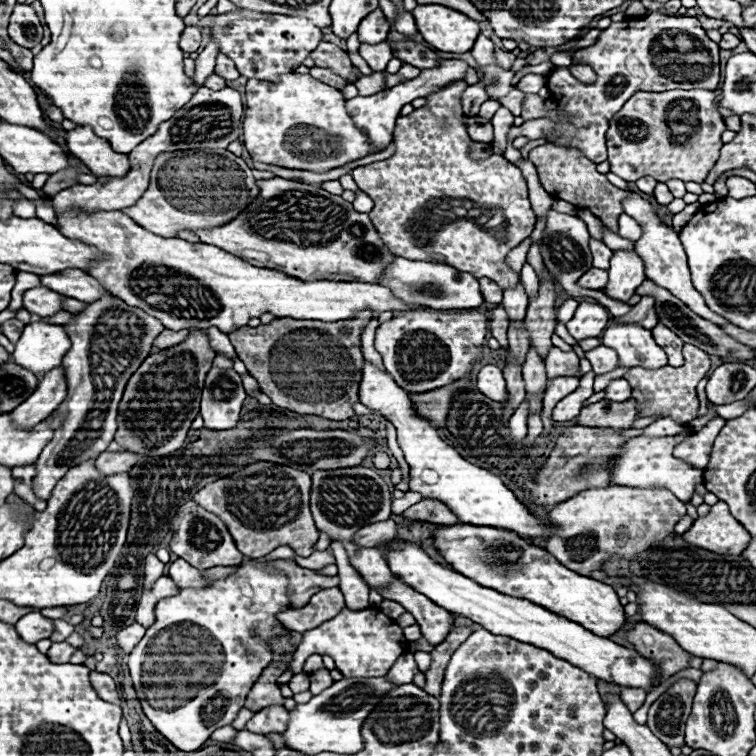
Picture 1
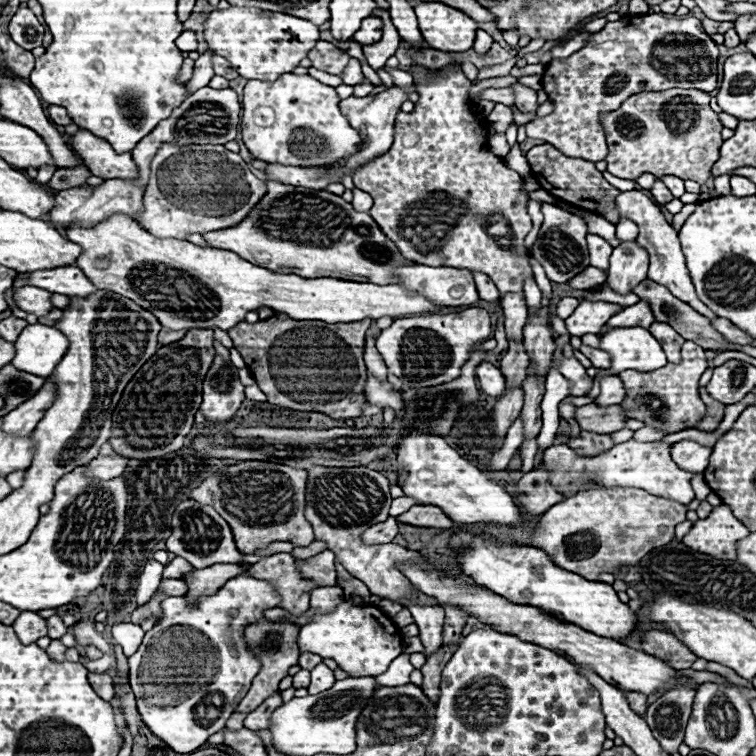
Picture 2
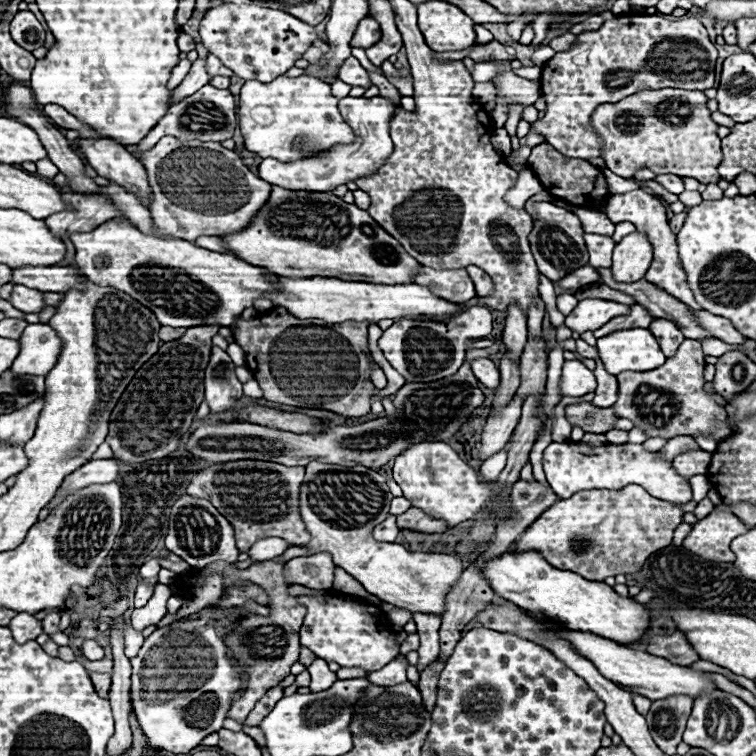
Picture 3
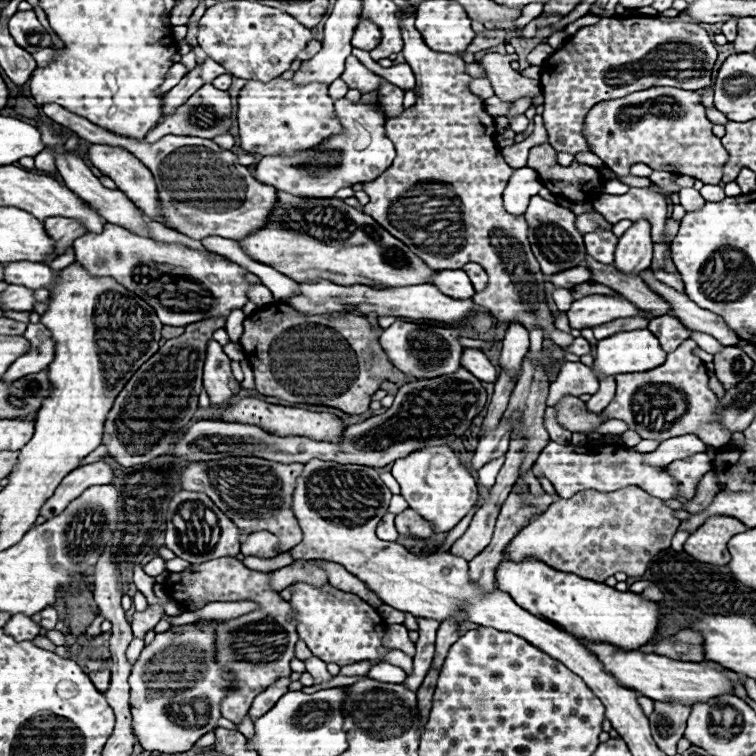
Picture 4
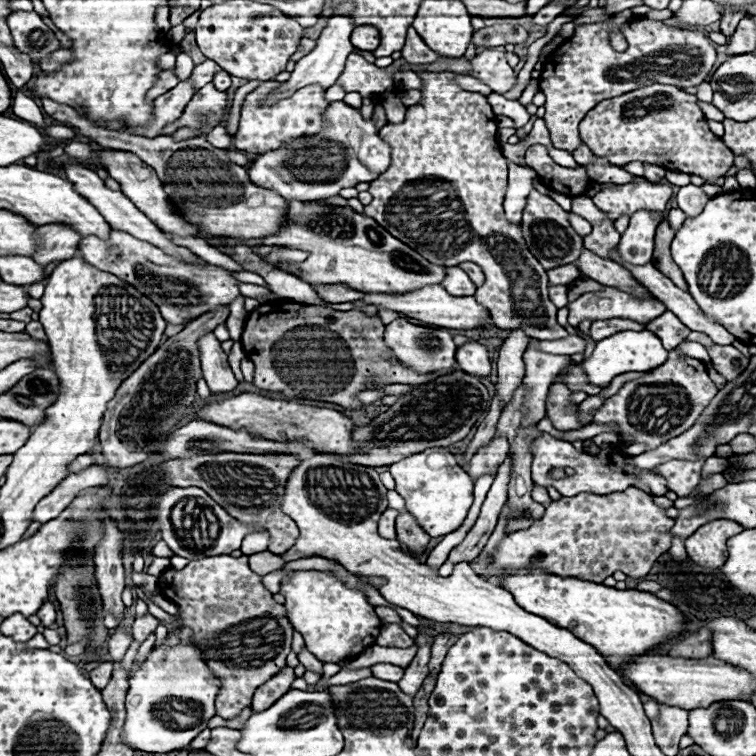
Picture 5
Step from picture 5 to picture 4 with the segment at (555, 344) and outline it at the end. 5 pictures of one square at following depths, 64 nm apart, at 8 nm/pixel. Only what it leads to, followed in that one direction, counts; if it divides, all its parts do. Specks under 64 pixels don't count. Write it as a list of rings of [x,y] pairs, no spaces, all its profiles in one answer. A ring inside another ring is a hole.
[[[578,336],[578,338],[574,338],[572,346],[566,348],[564,352],[572,352],[572,354],[576,354],[576,356],[586,356],[586,354],[592,352],[592,346],[590,346],[582,336]]]

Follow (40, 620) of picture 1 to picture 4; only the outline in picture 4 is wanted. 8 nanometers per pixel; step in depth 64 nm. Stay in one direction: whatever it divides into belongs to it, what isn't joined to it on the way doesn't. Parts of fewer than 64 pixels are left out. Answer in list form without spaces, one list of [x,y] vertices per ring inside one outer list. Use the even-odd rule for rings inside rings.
[[[14,614],[4,630],[16,640],[16,642],[22,642],[22,640],[34,640],[38,634],[40,634],[40,624],[36,624],[30,616],[26,614]]]

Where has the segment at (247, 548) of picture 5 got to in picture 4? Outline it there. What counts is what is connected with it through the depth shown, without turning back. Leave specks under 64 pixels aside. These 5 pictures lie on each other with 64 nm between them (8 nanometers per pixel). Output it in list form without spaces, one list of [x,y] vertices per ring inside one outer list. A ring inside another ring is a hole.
[[[254,532],[248,536],[248,540],[242,544],[244,556],[258,556],[258,558],[274,558],[278,556],[278,538],[270,532]]]

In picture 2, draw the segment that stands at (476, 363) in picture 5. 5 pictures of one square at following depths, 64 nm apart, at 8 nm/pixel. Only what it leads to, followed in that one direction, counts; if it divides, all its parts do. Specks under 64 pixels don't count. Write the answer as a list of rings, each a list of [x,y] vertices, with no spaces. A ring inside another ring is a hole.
[[[482,362],[478,368],[476,368],[476,376],[478,376],[478,382],[480,382],[480,390],[492,398],[500,398],[506,390],[506,380],[500,372],[500,368],[492,366],[490,362]]]

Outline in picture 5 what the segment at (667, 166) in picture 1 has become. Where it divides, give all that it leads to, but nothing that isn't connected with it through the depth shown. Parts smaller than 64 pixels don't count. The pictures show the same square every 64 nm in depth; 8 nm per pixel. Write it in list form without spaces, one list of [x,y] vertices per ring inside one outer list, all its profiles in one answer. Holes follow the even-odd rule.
[[[642,86],[594,106],[594,110],[580,122],[580,138],[596,156],[606,158],[618,168],[624,168],[630,162],[646,162],[666,170],[694,174],[702,180],[716,180],[724,177],[731,168],[734,154],[710,132],[708,120],[696,102],[694,94],[676,86]]]

